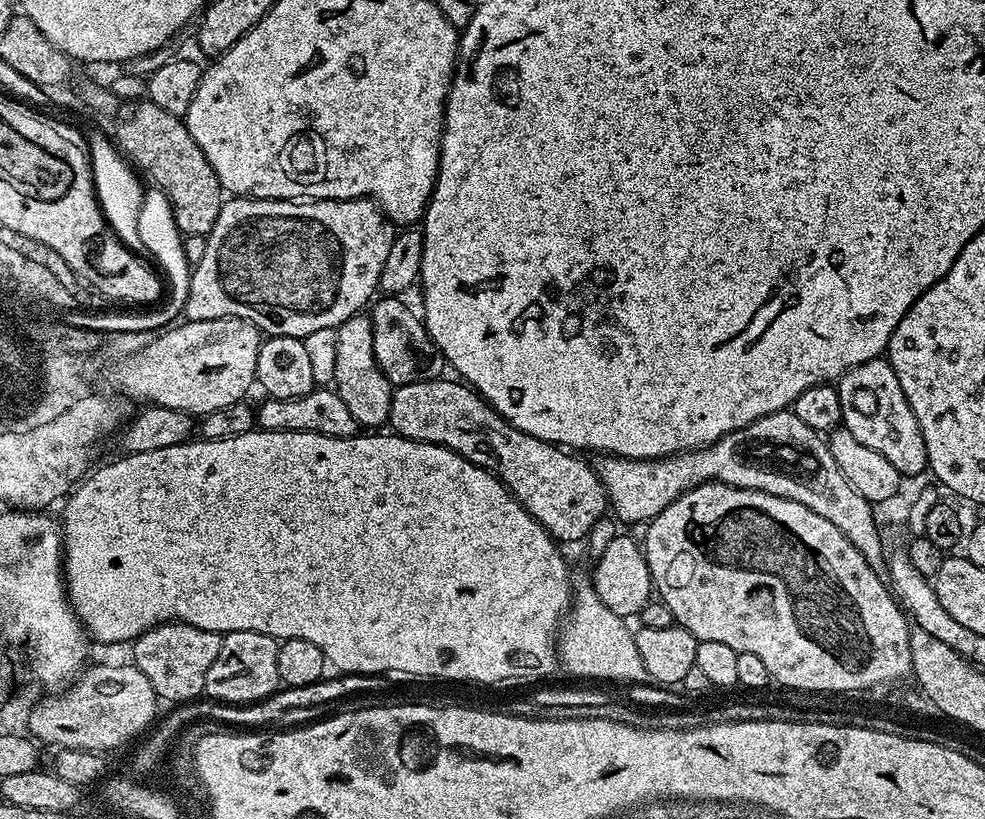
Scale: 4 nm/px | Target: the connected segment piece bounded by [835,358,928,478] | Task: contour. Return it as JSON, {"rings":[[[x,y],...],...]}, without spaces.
{"rings":[[[877,358],[854,366],[840,377],[835,387],[842,402],[842,427],[850,430],[850,434],[854,434],[854,438],[858,438],[862,446],[882,454],[882,458],[886,458],[886,462],[890,462],[890,466],[894,466],[894,470],[898,470],[901,477],[916,476],[927,469],[926,442],[922,438],[918,418],[914,418],[914,410],[910,410],[910,402],[906,402],[906,394],[902,394],[902,386],[898,386],[898,374],[894,374],[887,359]]]}

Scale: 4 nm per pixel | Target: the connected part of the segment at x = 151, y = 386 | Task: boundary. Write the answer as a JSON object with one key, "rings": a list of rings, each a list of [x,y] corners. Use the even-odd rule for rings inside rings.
{"rings":[[[233,316],[217,320],[184,320],[161,331],[157,336],[160,336],[157,340],[150,341],[133,356],[126,357],[112,376],[117,390],[120,391],[117,393],[123,394],[129,401],[144,400],[140,402],[147,402],[158,408],[182,410],[193,418],[199,418],[208,412],[222,410],[222,406],[244,400],[247,392],[254,388],[262,333],[250,322]]]}

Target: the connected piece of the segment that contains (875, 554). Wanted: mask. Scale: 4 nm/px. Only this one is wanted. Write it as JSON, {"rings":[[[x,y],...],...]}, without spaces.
{"rings":[[[791,410],[766,414],[750,426],[734,430],[718,442],[709,444],[706,448],[695,448],[692,452],[679,452],[676,456],[664,456],[660,460],[627,460],[621,456],[609,456],[600,454],[595,457],[594,467],[602,486],[608,495],[608,502],[611,511],[616,511],[616,516],[624,524],[640,524],[654,519],[670,502],[674,502],[691,488],[697,488],[700,484],[711,484],[719,482],[729,484],[735,488],[749,488],[758,490],[766,494],[774,494],[778,498],[786,498],[790,502],[802,502],[802,506],[810,506],[814,514],[822,514],[829,522],[834,522],[842,534],[856,547],[858,554],[866,558],[866,562],[871,568],[879,569],[886,560],[886,549],[880,541],[880,528],[876,525],[876,516],[873,505],[868,503],[868,499],[838,470],[838,462],[834,462],[832,452],[827,446],[825,437],[806,426],[802,418],[795,416]]]}

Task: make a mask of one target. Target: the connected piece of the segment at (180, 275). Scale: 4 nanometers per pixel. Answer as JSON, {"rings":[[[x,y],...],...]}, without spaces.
{"rings":[[[149,187],[143,193],[141,208],[138,210],[138,235],[142,240],[143,251],[156,256],[157,262],[160,263],[161,269],[159,268],[159,271],[162,273],[167,287],[169,284],[172,289],[169,292],[167,289],[166,295],[159,306],[153,307],[151,310],[141,311],[144,312],[141,316],[124,316],[121,320],[115,320],[112,316],[96,316],[100,314],[85,315],[88,316],[82,321],[85,329],[95,329],[101,334],[107,334],[107,332],[148,332],[151,328],[160,330],[171,325],[183,313],[184,303],[188,297],[188,284],[192,281],[192,274],[184,253],[184,237],[180,235],[178,226],[174,222],[170,202],[166,198],[166,194],[162,194],[162,190]]]}

